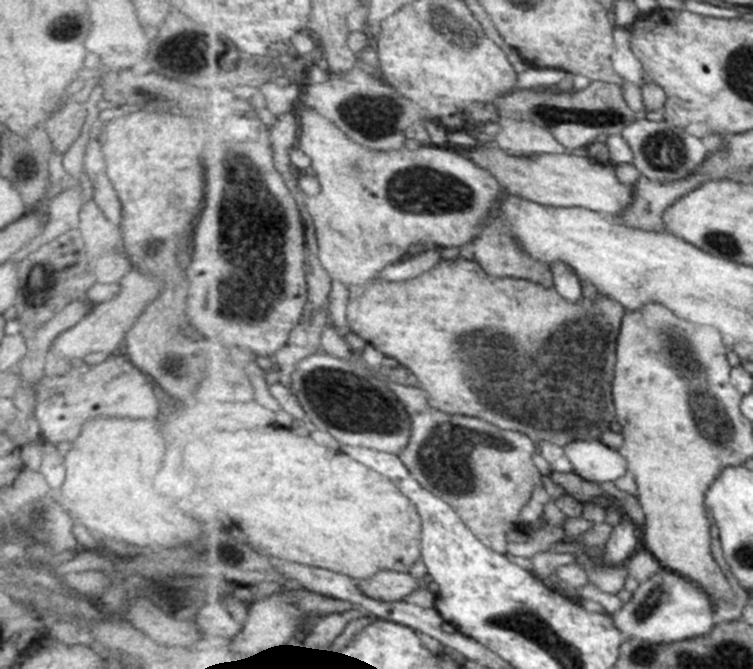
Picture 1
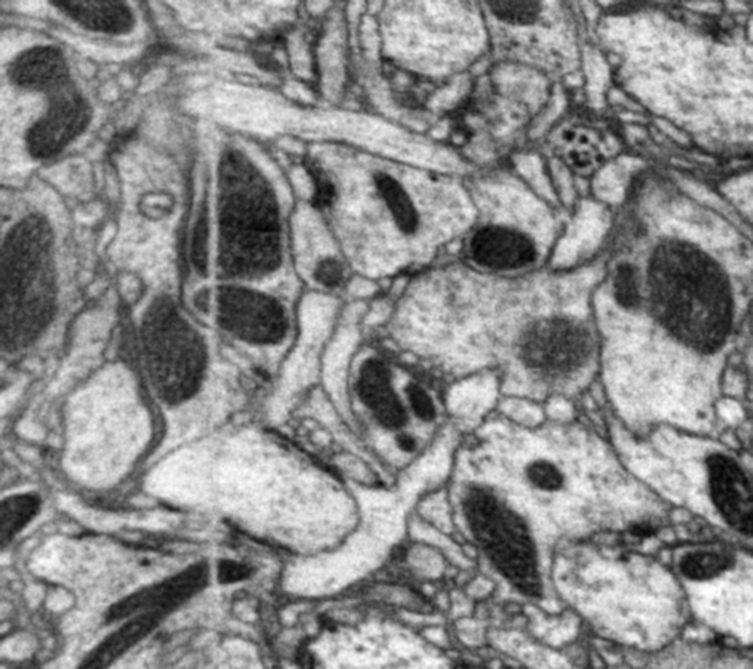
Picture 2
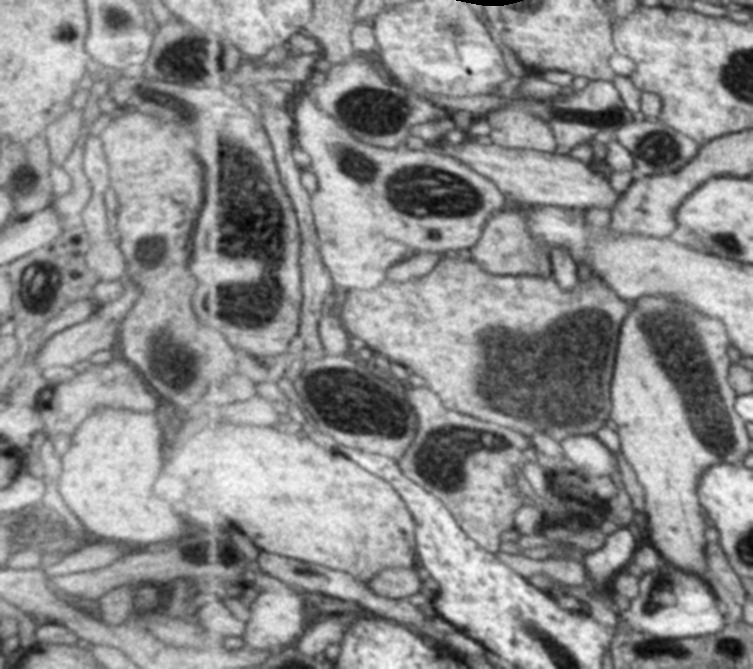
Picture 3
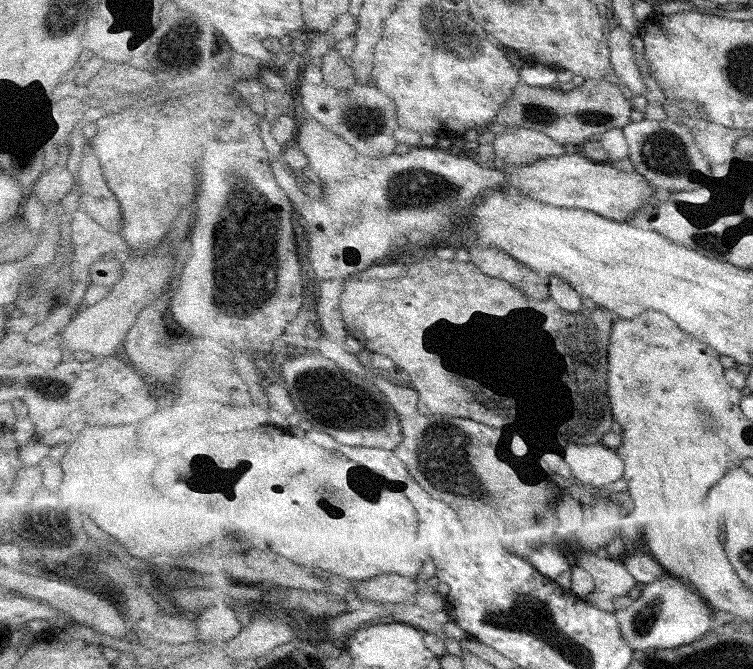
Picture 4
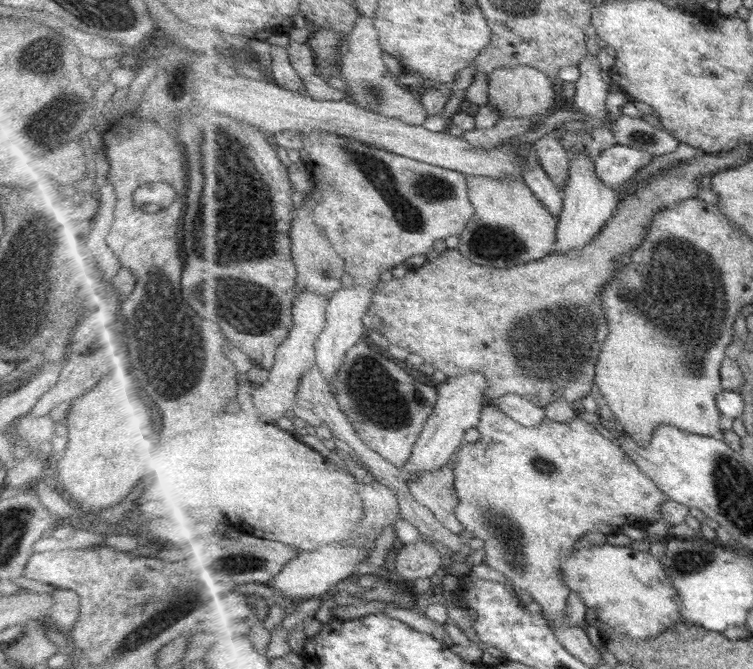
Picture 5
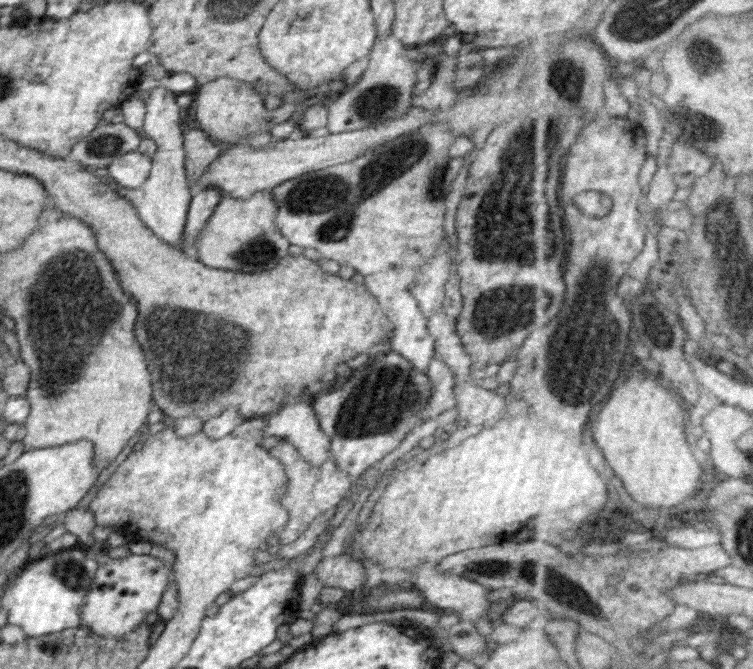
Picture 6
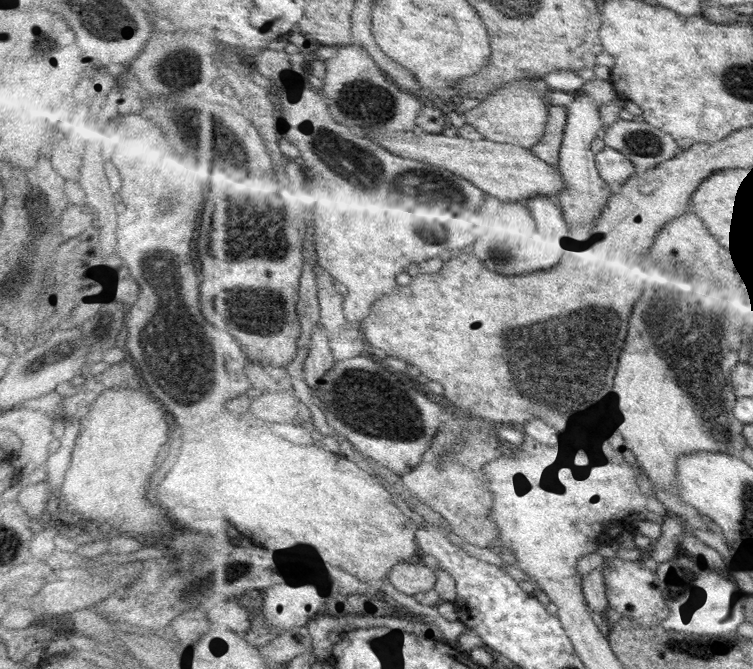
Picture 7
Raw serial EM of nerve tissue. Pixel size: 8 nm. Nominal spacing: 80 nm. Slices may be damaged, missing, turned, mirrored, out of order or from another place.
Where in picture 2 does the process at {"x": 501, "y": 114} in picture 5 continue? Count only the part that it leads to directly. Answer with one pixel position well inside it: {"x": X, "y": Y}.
{"x": 529, "y": 84}

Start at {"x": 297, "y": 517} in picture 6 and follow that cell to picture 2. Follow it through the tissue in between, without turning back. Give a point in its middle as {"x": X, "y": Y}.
{"x": 435, "y": 509}

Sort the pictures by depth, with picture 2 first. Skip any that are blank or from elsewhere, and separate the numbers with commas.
2, 5, 6, 7, 3, 1, 4

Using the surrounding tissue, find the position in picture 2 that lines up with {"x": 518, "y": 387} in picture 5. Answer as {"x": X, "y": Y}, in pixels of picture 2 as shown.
{"x": 521, "y": 394}

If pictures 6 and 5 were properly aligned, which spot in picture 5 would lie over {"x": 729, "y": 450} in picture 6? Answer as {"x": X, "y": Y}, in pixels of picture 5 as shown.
{"x": 26, "y": 457}

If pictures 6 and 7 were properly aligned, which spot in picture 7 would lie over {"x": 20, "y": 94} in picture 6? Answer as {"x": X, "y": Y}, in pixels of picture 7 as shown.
{"x": 725, "y": 92}

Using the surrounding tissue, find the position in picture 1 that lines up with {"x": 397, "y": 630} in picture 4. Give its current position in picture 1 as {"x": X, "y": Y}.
{"x": 391, "y": 630}

